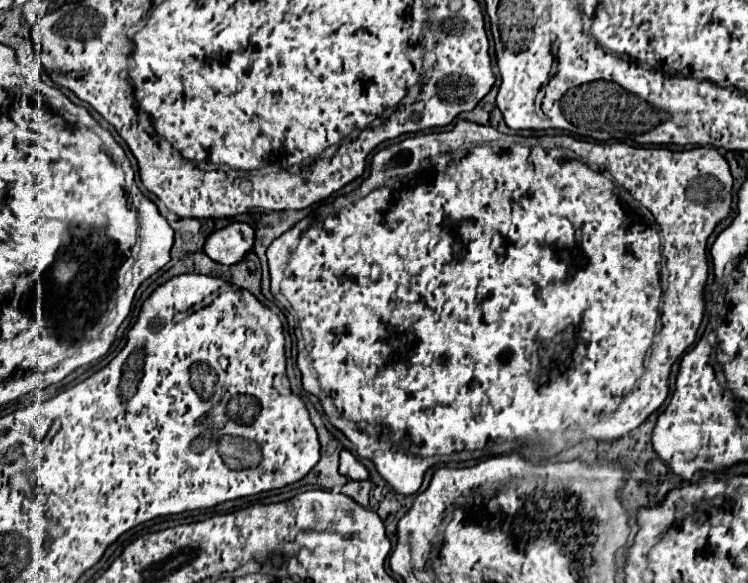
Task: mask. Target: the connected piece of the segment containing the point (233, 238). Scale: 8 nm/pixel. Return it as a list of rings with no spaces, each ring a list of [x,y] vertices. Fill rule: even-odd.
[[[232,222],[214,232],[204,246],[204,252],[218,264],[238,264],[254,246],[254,230],[248,224]]]

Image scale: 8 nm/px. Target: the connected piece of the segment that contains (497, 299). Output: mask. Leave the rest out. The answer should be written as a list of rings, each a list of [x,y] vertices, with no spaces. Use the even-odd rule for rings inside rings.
[[[460,120],[452,130],[448,132],[430,132],[430,134],[420,134],[420,136],[412,136],[406,138],[398,144],[392,144],[388,148],[382,148],[374,158],[372,158],[372,174],[370,178],[366,178],[366,182],[352,192],[350,196],[340,196],[330,204],[320,206],[316,212],[312,212],[310,216],[304,218],[288,232],[284,232],[280,238],[276,238],[270,248],[268,248],[268,266],[270,266],[270,280],[272,280],[272,294],[274,298],[278,298],[280,302],[284,302],[284,306],[288,310],[294,310],[296,318],[298,318],[298,326],[296,326],[296,336],[298,336],[298,368],[302,372],[302,384],[304,390],[318,396],[324,412],[328,416],[328,420],[340,430],[344,432],[344,436],[356,446],[358,456],[360,458],[370,458],[380,476],[398,492],[404,496],[416,494],[422,478],[426,474],[426,470],[436,464],[436,462],[448,462],[450,456],[456,452],[476,452],[480,450],[480,456],[490,456],[490,454],[506,454],[512,450],[518,450],[520,446],[528,444],[528,442],[540,442],[543,446],[543,453],[546,457],[555,456],[565,448],[569,448],[572,444],[576,444],[578,440],[582,440],[584,436],[590,436],[590,430],[594,430],[594,434],[598,438],[606,438],[606,440],[616,440],[624,434],[628,434],[630,430],[638,428],[658,406],[662,406],[669,392],[669,376],[672,364],[694,344],[696,340],[696,332],[698,326],[702,322],[702,314],[704,314],[704,284],[708,278],[708,264],[706,264],[706,240],[712,234],[712,230],[716,228],[716,224],[720,220],[724,220],[730,214],[730,206],[732,206],[732,174],[728,168],[728,162],[724,160],[724,156],[720,154],[713,146],[695,146],[684,152],[672,152],[667,147],[642,147],[628,146],[623,141],[610,142],[593,142],[576,138],[572,135],[562,136],[544,136],[544,138],[524,138],[524,136],[506,136],[500,134],[498,130],[490,128],[490,126],[480,126],[474,122],[466,122]],[[694,184],[702,184],[700,190]],[[647,215],[652,215],[656,225],[647,224]],[[358,386],[366,392],[366,402],[364,402],[364,394],[358,394]]]

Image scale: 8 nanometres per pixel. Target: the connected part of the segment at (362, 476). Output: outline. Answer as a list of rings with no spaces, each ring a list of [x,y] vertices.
[[[342,450],[340,454],[340,474],[350,480],[368,480],[366,466],[348,450]]]

